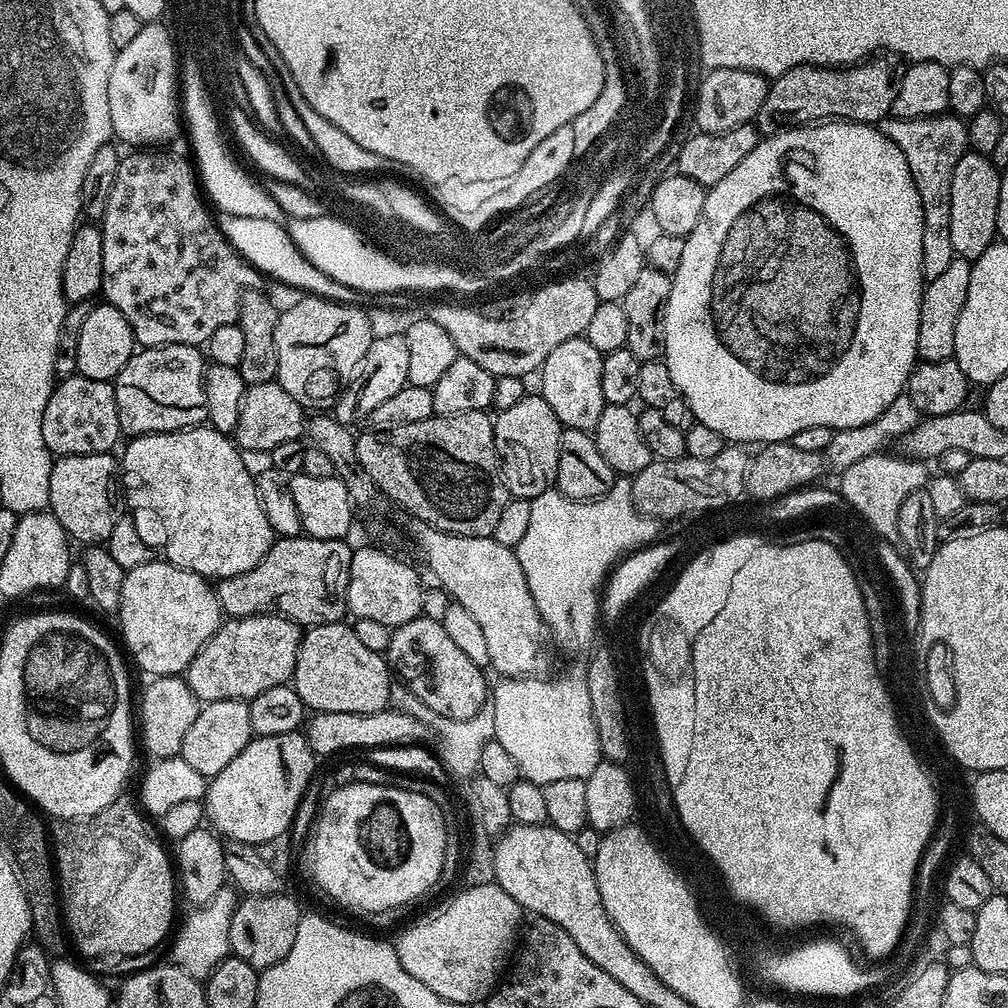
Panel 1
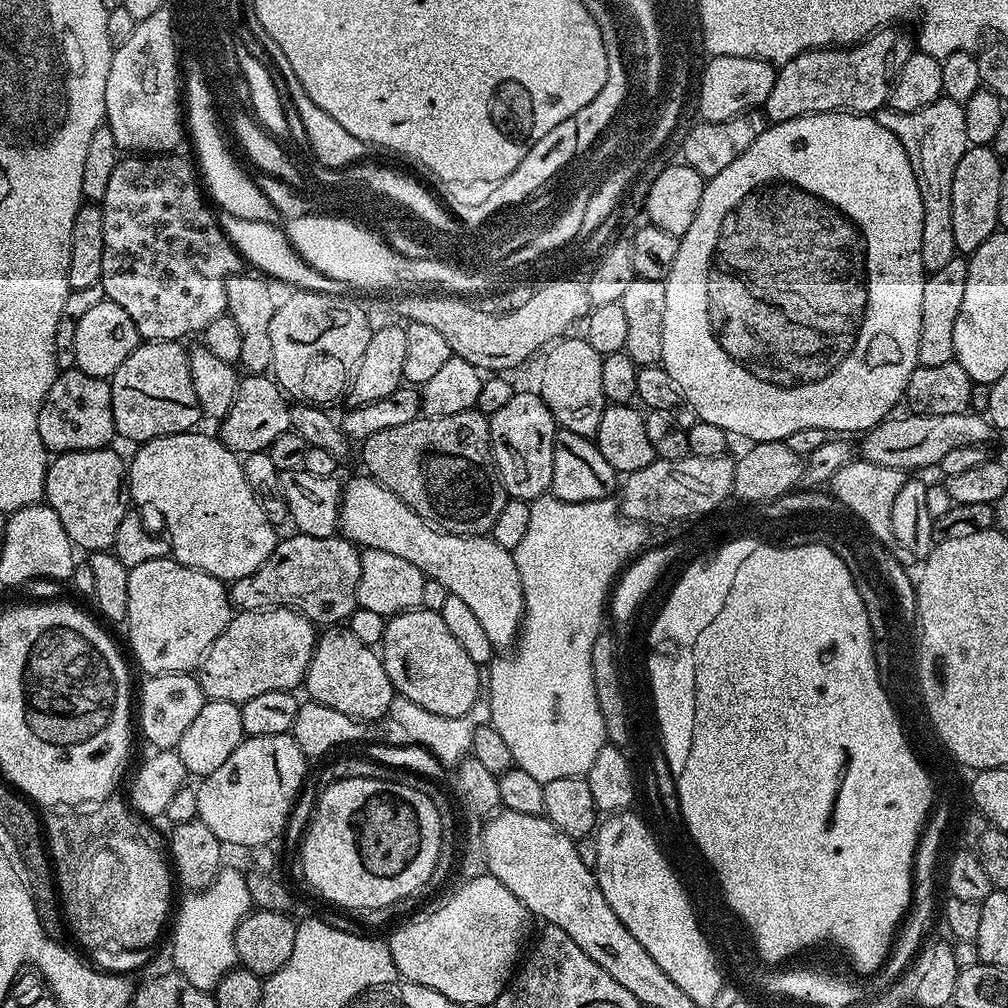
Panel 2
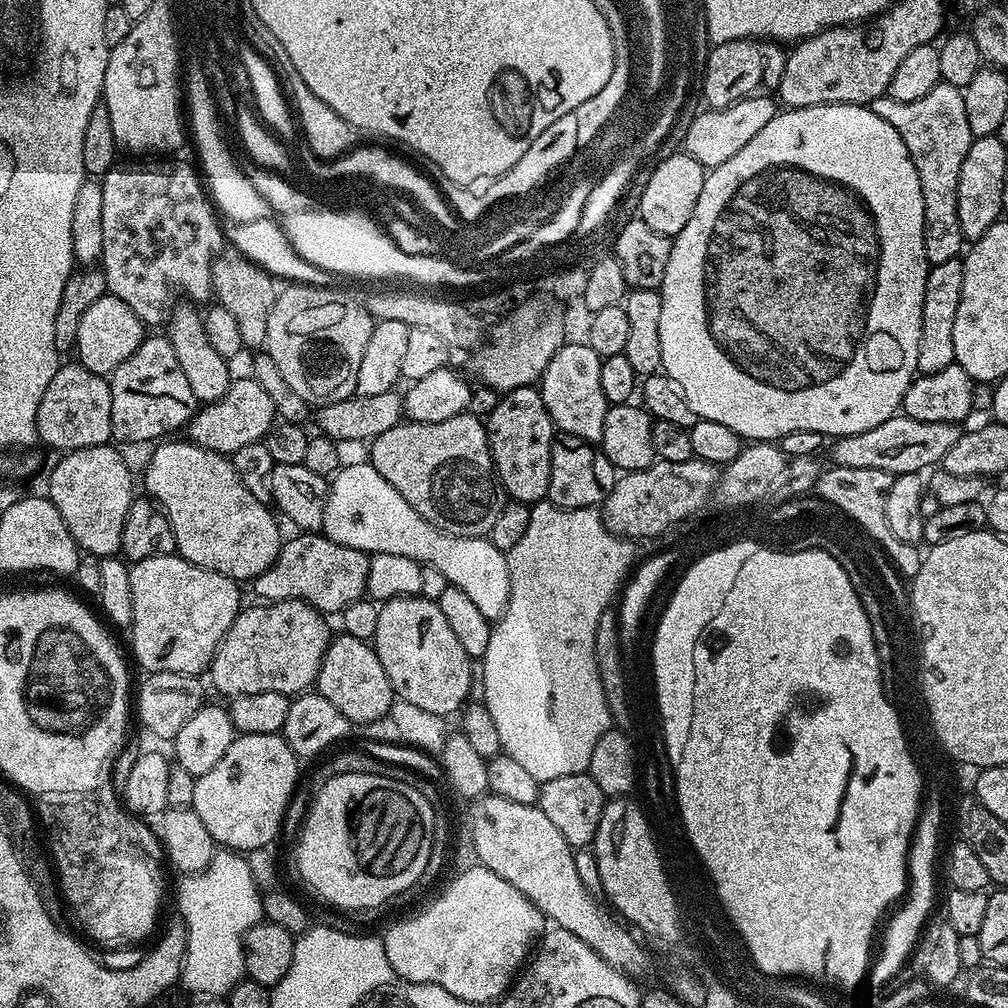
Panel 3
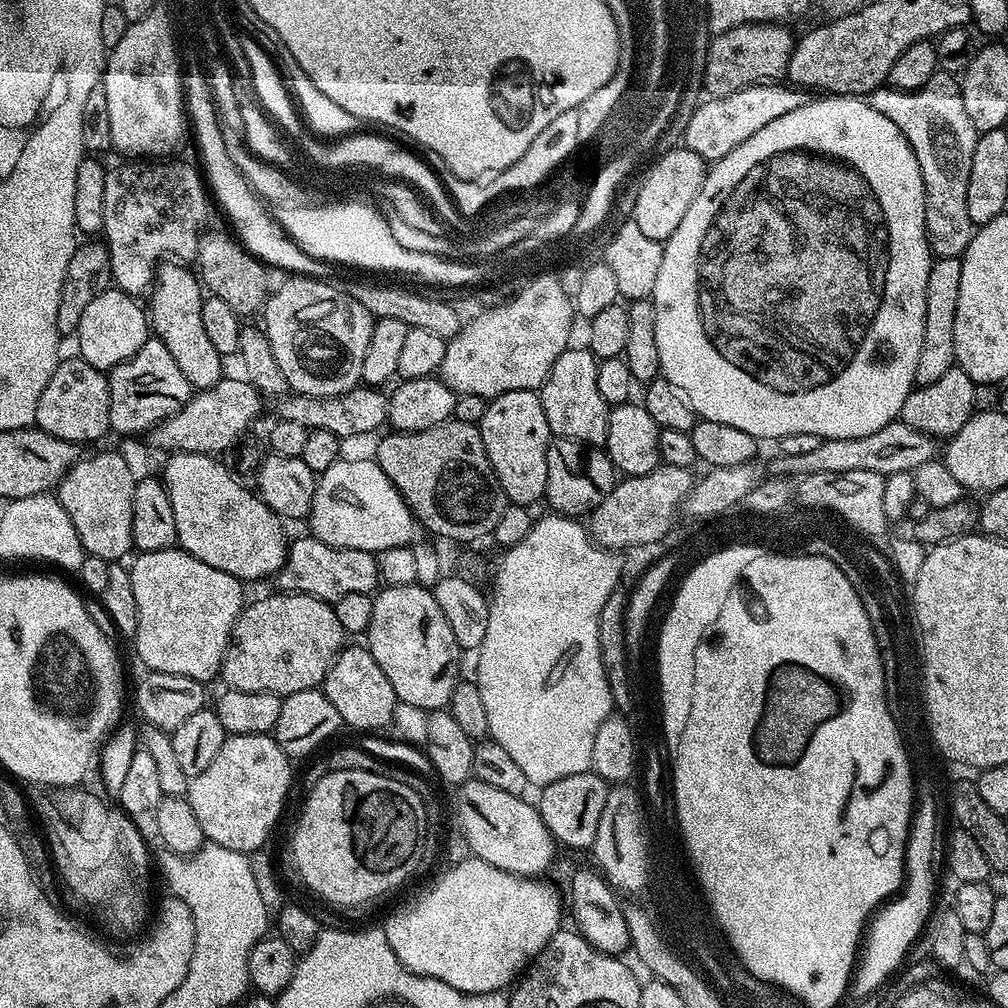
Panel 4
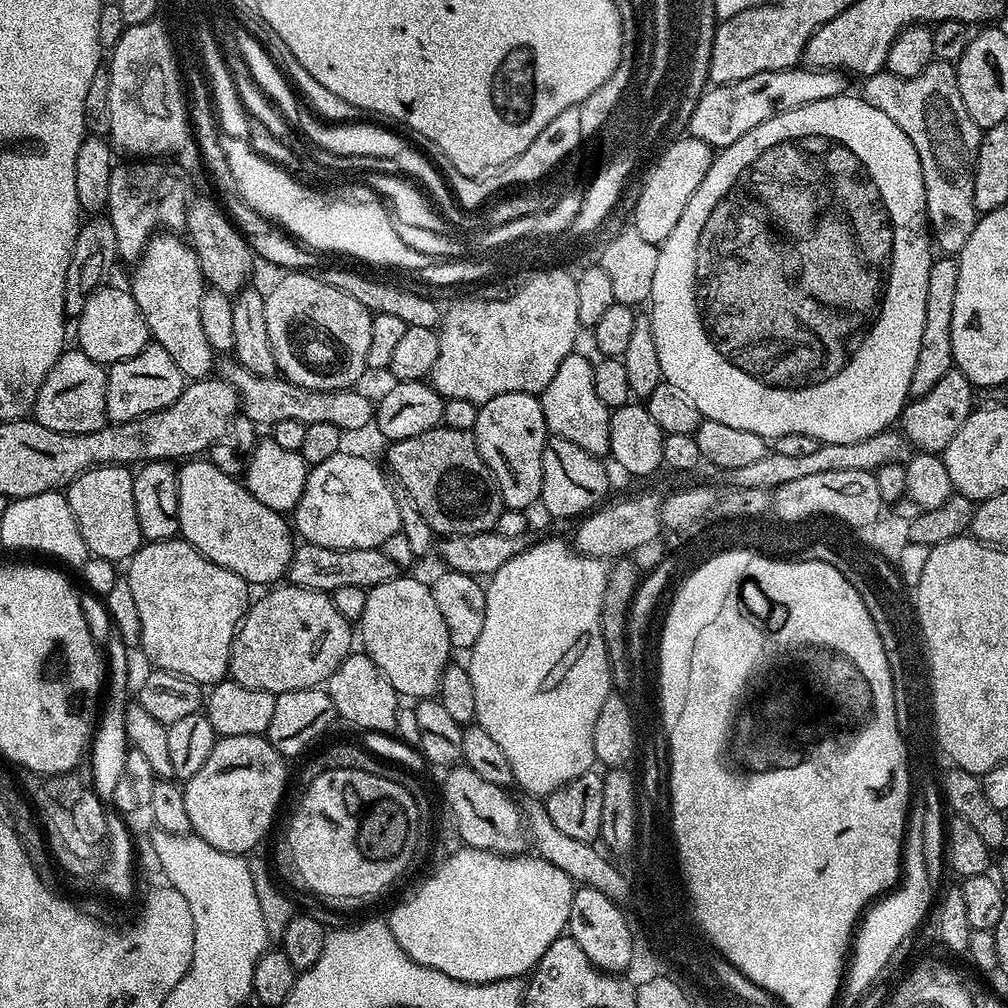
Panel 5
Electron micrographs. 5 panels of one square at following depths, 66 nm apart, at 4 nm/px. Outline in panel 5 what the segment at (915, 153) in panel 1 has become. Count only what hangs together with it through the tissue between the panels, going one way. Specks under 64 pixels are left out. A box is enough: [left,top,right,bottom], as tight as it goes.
[863,58,982,254]

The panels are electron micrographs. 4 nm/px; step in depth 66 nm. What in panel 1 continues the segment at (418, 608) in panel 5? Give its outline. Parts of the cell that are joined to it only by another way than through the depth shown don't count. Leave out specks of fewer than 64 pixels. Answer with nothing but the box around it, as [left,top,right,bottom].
[386,614,490,722]

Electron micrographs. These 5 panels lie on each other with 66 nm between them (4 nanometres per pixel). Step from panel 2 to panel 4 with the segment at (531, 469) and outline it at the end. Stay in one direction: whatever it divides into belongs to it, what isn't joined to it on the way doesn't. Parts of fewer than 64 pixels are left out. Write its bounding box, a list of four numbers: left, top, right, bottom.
[478,390,553,506]

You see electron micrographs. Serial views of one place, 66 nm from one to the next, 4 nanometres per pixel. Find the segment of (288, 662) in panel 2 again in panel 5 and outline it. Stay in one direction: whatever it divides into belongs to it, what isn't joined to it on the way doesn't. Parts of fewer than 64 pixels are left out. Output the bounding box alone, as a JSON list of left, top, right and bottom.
[228,583,353,694]

